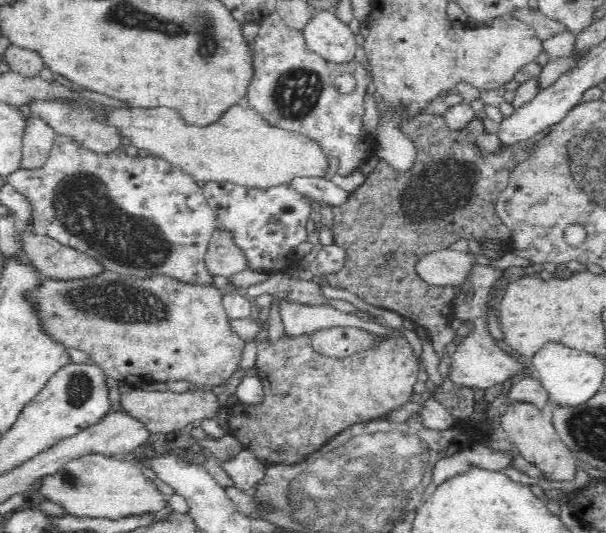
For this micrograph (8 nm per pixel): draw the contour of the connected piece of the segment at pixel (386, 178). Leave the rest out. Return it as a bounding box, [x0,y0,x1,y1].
[325,114,551,354]

